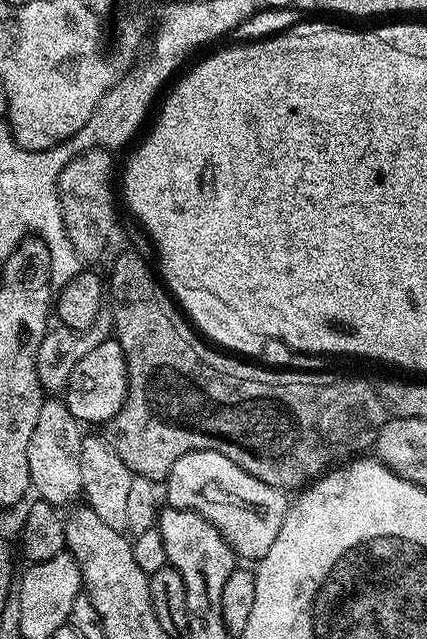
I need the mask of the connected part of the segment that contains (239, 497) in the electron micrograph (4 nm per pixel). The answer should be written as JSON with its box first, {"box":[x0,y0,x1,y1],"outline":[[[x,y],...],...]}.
{"box":[163,450,291,560],"outline":[[[189,450],[179,456],[179,460],[171,464],[171,472],[163,479],[163,486],[163,498],[168,505],[193,510],[203,516],[238,559],[260,560],[267,556],[267,548],[275,544],[275,536],[279,536],[279,528],[283,528],[285,513],[291,505],[286,491],[271,488],[271,484],[263,484],[263,480],[255,480],[255,476],[243,472],[235,460],[227,460],[223,452],[214,450]]]}

